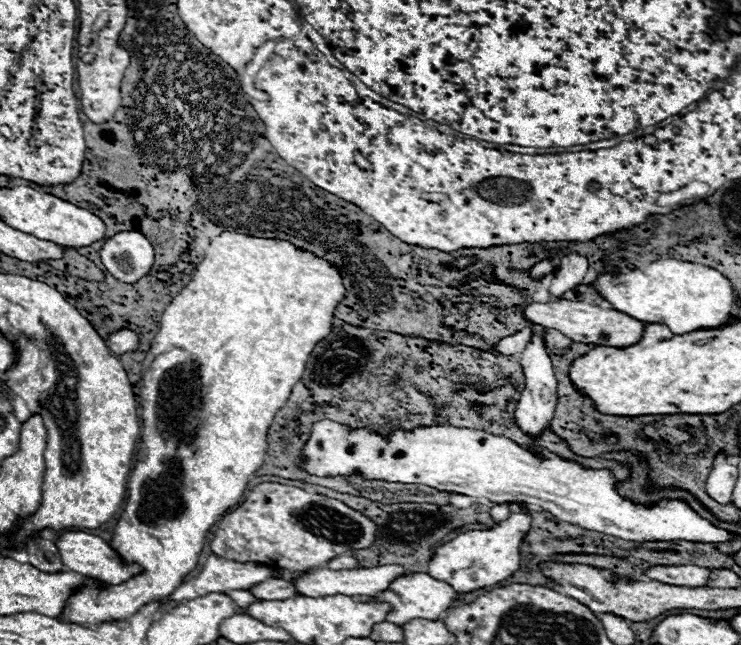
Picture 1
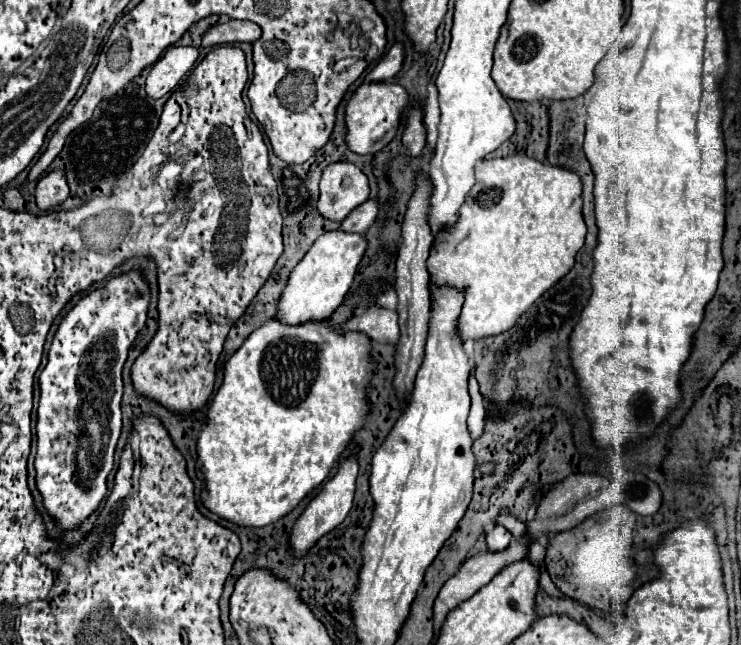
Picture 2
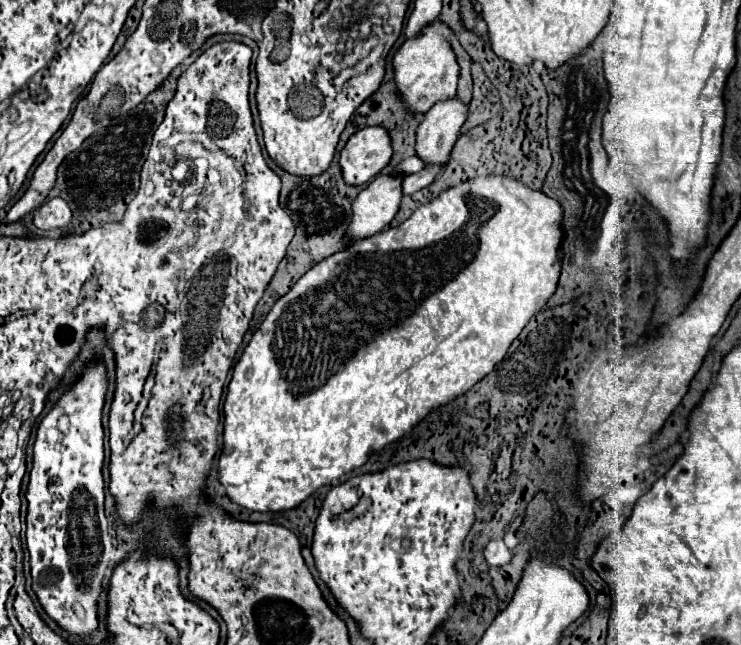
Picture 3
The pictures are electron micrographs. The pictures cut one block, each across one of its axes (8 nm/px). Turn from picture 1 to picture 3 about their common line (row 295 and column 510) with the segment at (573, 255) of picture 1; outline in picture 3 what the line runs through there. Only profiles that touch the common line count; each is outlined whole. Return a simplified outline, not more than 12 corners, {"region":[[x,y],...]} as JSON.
{"region":[[492,540],[484,556],[490,566],[506,566],[512,552],[502,540]]}

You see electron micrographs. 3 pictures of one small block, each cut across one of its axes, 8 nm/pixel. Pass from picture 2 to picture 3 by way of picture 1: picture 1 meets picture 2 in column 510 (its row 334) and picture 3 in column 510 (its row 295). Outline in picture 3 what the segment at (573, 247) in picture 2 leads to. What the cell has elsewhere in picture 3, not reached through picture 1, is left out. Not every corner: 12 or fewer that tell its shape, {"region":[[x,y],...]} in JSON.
{"region":[[444,190],[234,366],[220,482],[294,508],[494,370],[562,208]]}

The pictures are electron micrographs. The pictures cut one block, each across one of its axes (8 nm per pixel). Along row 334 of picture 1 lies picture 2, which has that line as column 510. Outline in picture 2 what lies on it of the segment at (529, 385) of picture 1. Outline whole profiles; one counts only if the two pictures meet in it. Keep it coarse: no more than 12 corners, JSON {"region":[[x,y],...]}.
{"region":[[504,526],[486,530],[488,550],[504,550],[512,534]]}

